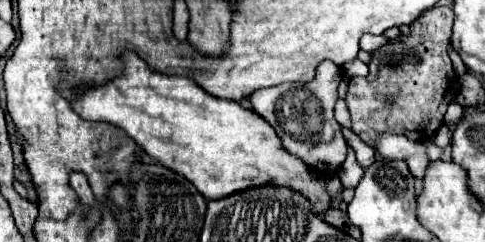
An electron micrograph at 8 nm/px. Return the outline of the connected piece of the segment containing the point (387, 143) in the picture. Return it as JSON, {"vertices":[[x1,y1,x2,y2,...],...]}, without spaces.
{"vertices":[[382,135,378,139,376,151,384,157,384,159,404,159,412,171,412,175,416,179,424,179,426,167,430,163,428,153,426,153,426,145,406,139,404,135]]}

